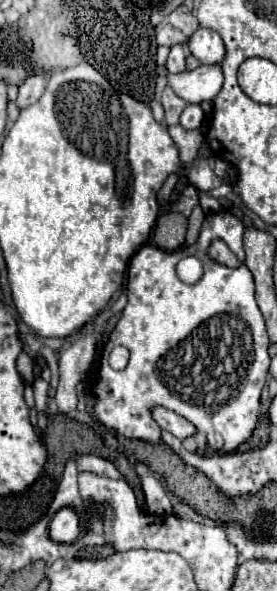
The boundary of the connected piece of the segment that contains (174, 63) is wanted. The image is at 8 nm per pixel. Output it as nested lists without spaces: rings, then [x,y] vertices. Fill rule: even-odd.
[[[174,44],[170,48],[170,54],[168,54],[168,62],[166,62],[166,68],[168,72],[184,72],[186,70],[186,64],[184,64],[184,50],[182,50],[182,44]]]

